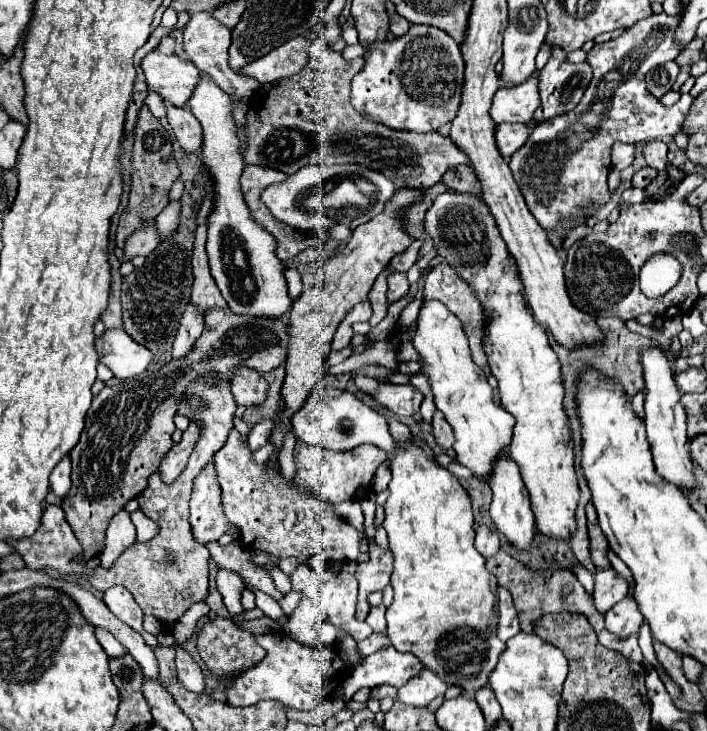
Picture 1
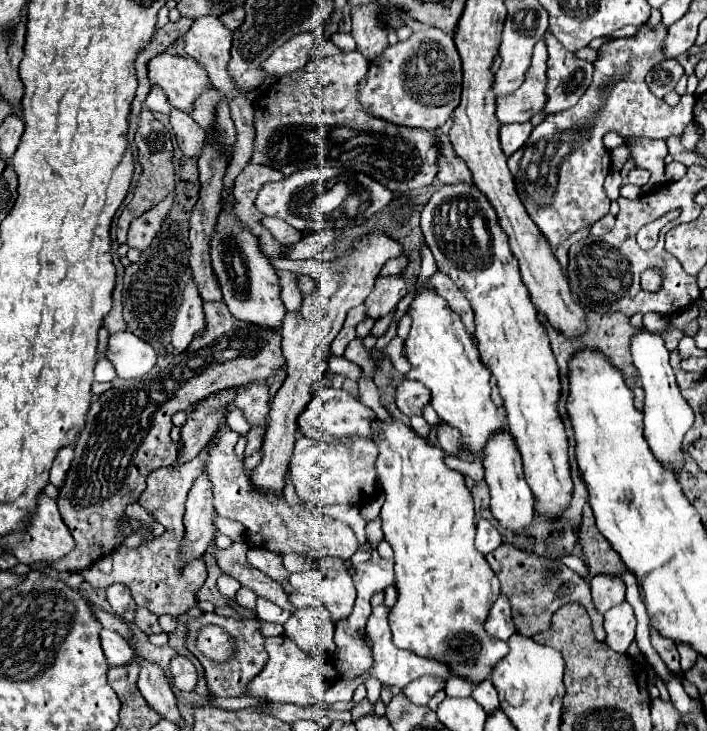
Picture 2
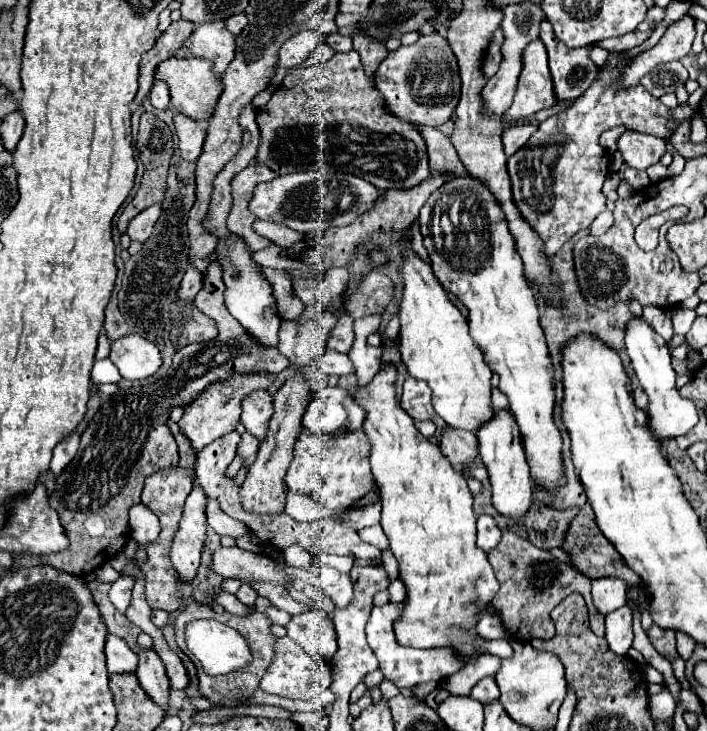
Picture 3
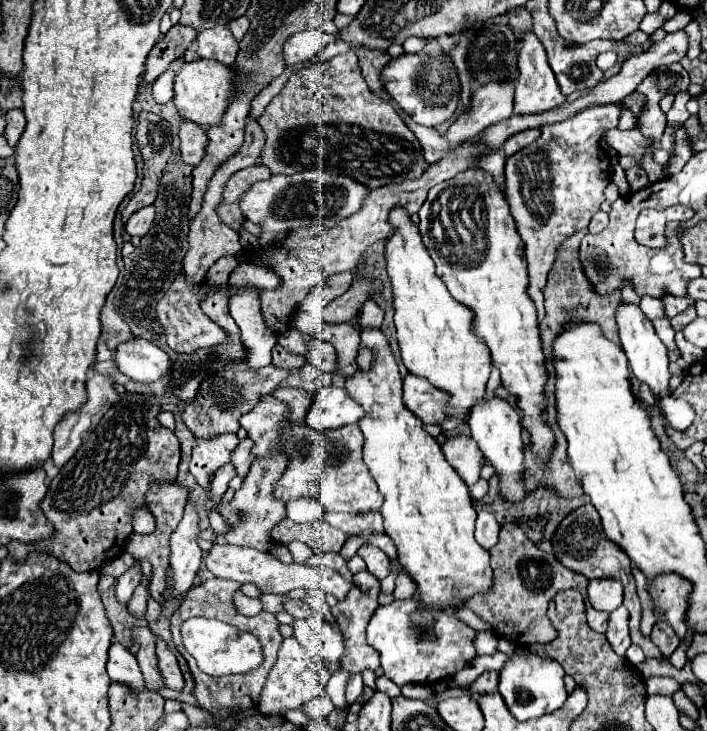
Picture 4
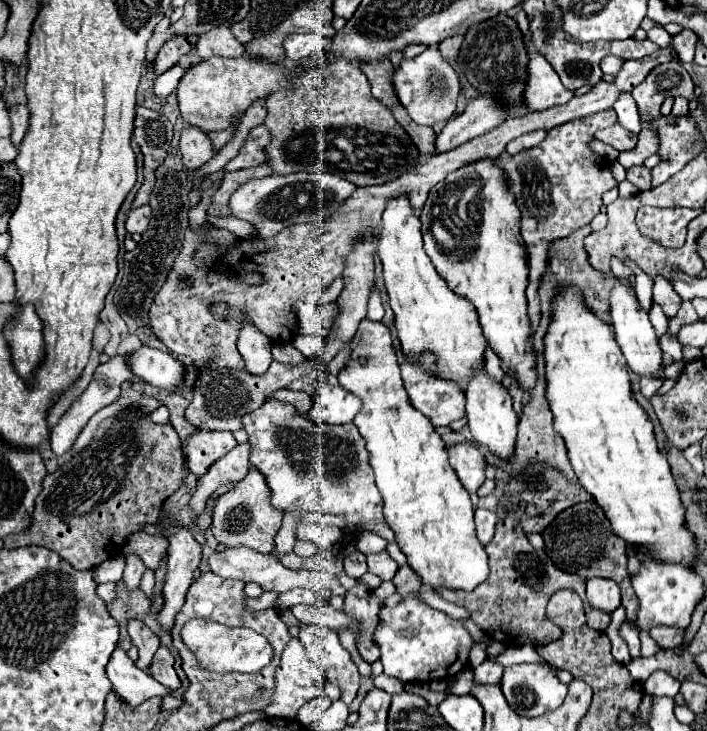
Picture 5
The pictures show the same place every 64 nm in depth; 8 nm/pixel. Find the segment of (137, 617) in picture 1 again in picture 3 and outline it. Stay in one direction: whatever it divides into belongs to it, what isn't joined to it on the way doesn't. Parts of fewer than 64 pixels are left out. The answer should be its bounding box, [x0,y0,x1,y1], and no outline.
[110,576,136,612]

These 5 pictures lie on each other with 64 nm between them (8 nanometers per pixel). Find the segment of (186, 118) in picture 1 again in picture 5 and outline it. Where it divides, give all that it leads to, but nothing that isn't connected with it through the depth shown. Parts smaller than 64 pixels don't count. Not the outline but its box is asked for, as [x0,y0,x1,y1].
[180,126,216,170]

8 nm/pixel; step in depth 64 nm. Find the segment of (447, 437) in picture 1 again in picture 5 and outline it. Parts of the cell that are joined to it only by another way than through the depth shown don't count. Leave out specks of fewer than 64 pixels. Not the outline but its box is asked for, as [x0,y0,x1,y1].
[448,444,486,488]

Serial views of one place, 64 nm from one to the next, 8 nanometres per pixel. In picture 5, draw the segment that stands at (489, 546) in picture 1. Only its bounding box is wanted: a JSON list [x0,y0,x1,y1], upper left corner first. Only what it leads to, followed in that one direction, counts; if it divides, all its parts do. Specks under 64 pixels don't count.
[474,508,498,544]

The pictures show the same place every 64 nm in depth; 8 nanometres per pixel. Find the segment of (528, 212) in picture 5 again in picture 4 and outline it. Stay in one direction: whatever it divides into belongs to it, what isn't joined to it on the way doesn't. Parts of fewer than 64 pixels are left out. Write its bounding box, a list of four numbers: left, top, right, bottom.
[504,102,620,320]

